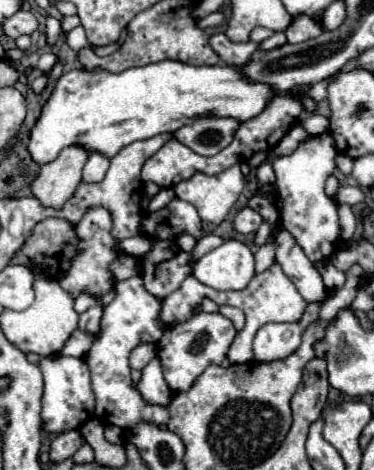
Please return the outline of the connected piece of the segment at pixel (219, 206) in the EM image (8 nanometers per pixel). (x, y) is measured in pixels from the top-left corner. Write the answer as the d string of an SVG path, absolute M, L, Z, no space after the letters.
M235 164L227 168L227 172L215 176L195 172L191 178L173 186L173 192L177 198L191 202L197 208L205 226L203 232L213 232L229 214L243 188L245 176Z

